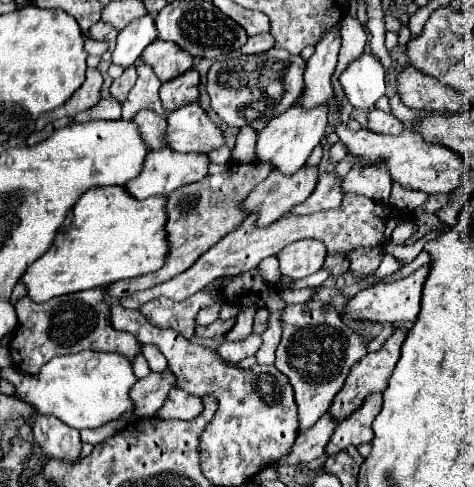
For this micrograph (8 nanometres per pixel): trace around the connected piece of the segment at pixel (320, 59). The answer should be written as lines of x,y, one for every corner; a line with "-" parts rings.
335,24
323,36
323,40
315,46
313,56
305,64
303,94
301,94
299,102
295,102
297,106
301,106
305,110
311,110
315,106
323,106
335,96
331,78
333,78
335,68
337,68
337,52
341,46
339,26
341,24

